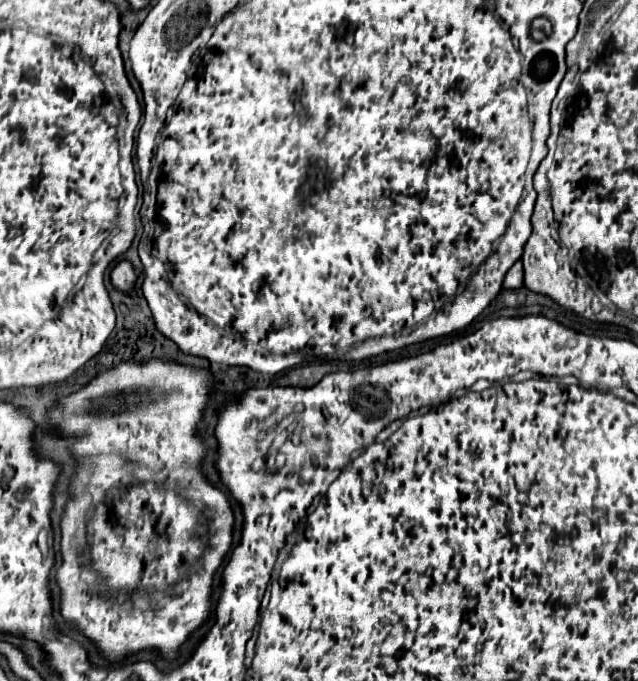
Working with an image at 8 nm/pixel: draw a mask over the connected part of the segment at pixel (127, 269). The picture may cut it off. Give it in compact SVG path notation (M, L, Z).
M121 260L113 272L111 272L111 282L117 290L123 290L123 292L131 292L133 290L133 284L135 284L137 276L135 276L135 268L129 260Z

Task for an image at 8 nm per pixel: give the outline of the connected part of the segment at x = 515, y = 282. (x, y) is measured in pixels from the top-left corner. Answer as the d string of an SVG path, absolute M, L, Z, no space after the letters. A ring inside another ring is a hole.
M517 260L505 274L503 288L521 288L521 286L523 286L523 264L521 260Z

